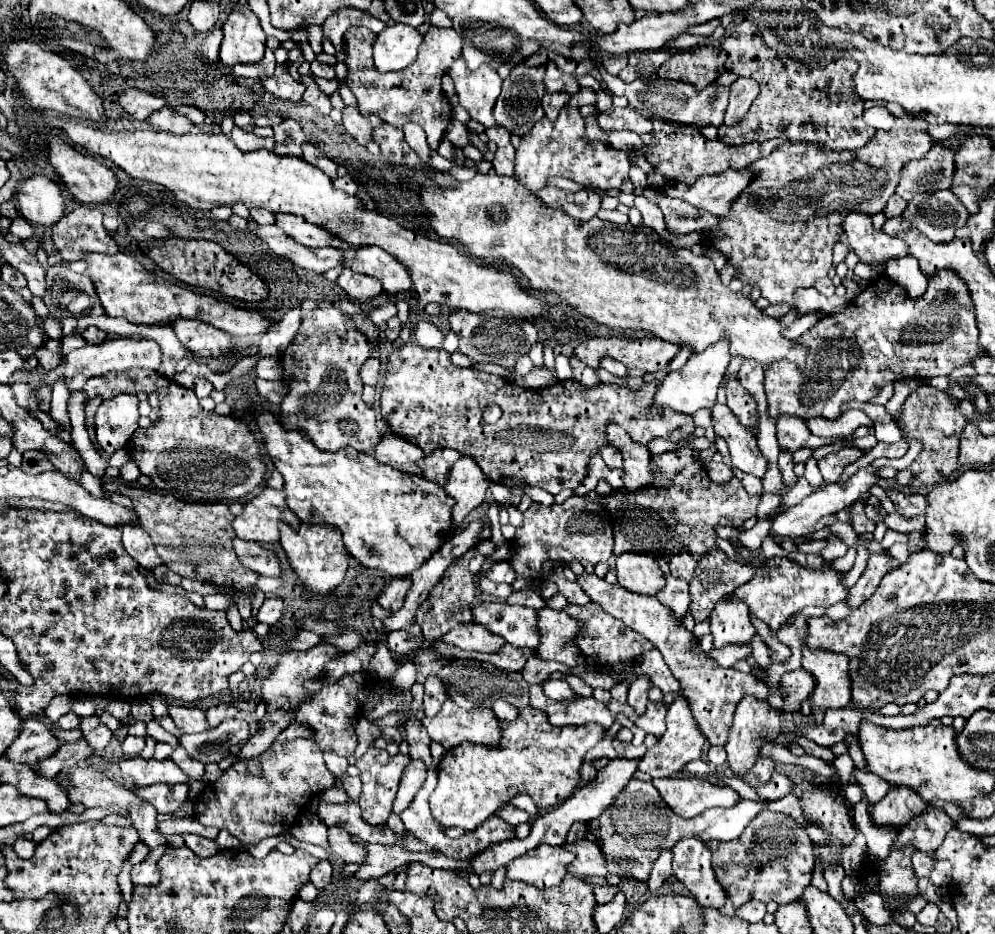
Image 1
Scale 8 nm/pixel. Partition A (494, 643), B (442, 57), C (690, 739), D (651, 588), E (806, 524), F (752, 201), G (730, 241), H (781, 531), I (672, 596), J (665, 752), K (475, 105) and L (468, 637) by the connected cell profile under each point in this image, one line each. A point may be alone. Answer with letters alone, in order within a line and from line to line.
A L
B
C J
D
E H
F G
I
K

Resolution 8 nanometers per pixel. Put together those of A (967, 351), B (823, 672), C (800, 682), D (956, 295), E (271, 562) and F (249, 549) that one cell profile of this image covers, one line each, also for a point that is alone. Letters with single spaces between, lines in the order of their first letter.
A D
B
C
E F

